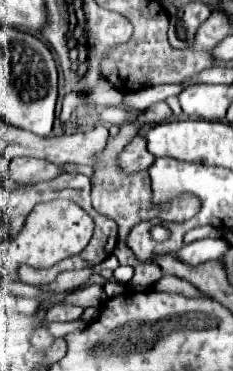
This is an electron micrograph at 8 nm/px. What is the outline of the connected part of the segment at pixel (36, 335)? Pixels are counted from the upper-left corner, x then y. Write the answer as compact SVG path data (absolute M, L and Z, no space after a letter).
M45 324L39 326L39 328L35 328L33 334L31 334L31 344L33 344L35 348L43 348L43 350L45 350L45 348L49 348L53 342L55 342L55 336L49 334L49 330L45 328Z

